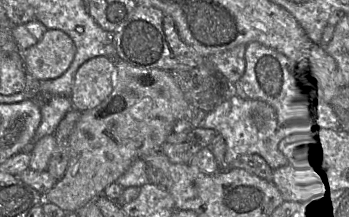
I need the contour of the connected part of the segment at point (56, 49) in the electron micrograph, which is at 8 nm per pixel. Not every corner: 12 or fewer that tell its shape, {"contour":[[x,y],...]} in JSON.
{"contour":[[47,29],[23,52],[37,80],[64,74],[76,54],[72,38]]}

